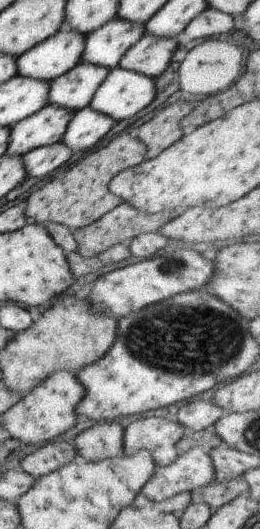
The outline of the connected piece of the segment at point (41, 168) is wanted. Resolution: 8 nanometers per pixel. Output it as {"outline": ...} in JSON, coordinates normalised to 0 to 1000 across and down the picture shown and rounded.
{"outline":[[[235,267],[108,287],[85,295],[85,306],[104,335],[162,336],[254,310],[281,291],[269,280],[246,276],[246,268]]]}

